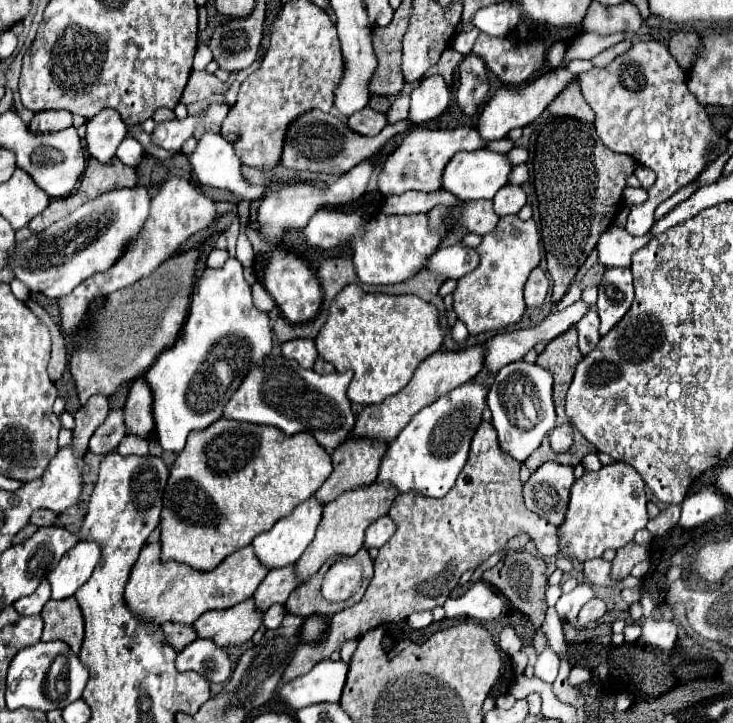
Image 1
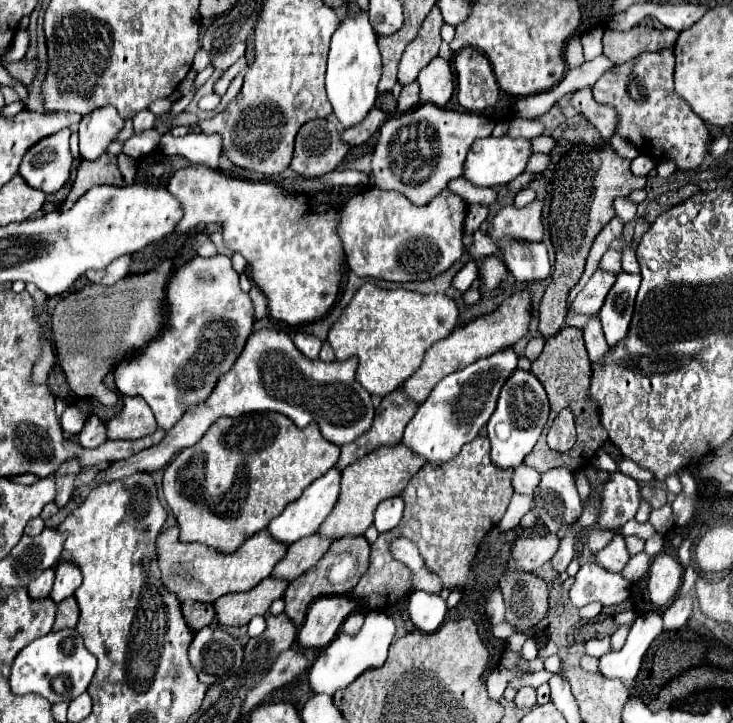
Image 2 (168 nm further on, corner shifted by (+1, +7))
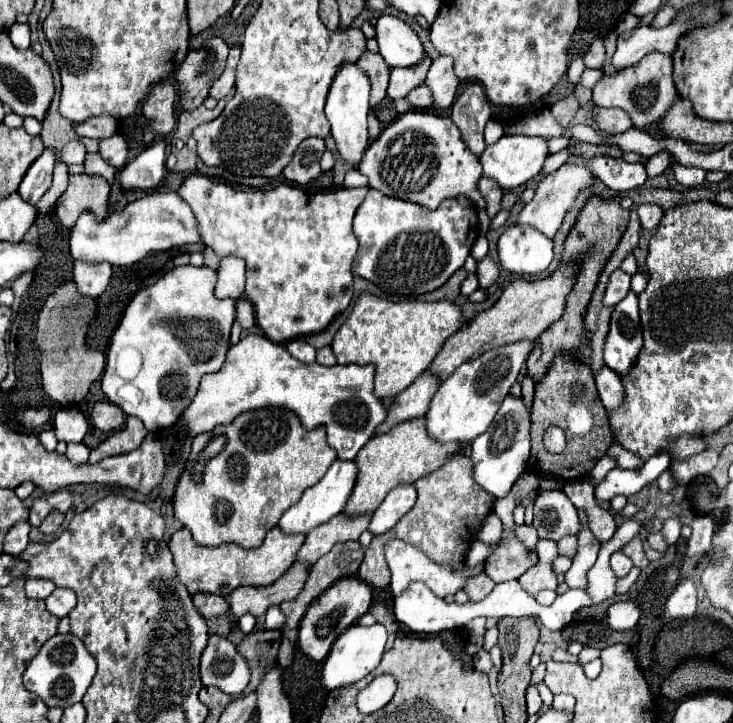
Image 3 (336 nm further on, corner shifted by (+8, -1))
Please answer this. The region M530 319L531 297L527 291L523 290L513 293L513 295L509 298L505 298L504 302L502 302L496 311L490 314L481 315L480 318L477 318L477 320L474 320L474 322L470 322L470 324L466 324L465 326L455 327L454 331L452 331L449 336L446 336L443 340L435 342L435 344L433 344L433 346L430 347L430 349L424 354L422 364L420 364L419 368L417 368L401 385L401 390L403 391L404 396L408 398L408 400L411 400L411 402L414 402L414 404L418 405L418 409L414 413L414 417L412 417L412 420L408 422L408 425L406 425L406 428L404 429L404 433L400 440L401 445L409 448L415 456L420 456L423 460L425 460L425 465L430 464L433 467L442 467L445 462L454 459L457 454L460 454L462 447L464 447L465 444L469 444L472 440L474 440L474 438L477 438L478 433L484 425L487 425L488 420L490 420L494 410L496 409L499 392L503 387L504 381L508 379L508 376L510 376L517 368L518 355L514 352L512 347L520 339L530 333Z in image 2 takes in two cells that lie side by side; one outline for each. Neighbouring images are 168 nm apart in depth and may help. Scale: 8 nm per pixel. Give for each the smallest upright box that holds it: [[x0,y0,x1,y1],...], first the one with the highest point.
[[401,290,531,405],[400,347,517,467]]

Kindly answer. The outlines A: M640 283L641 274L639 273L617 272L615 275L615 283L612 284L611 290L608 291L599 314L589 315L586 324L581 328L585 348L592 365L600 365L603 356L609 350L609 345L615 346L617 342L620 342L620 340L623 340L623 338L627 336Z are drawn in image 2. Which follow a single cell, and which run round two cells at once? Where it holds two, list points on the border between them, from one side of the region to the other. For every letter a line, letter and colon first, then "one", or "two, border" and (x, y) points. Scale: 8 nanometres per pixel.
A: two, border (598, 315), (604, 339), (609, 344)

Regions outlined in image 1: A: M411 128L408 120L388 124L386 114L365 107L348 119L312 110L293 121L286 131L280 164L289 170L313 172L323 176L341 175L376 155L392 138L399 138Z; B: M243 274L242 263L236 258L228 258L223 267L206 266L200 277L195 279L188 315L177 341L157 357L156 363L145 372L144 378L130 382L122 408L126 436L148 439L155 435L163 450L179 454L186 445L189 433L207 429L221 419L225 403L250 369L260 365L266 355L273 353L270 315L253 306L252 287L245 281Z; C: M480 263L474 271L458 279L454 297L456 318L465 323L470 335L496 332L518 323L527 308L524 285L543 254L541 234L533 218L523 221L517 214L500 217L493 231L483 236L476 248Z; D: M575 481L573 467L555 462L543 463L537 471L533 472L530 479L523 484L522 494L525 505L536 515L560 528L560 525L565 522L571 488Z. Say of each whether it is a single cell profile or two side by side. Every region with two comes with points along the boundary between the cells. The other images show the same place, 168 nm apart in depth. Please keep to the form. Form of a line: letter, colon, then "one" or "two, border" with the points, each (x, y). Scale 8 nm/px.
A: two, border (346, 119), (346, 125), (351, 130), (366, 135), (376, 134), (388, 124)
B: two, border (144, 378), (143, 380), (150, 391), (152, 400), (154, 434)
C: one
D: one

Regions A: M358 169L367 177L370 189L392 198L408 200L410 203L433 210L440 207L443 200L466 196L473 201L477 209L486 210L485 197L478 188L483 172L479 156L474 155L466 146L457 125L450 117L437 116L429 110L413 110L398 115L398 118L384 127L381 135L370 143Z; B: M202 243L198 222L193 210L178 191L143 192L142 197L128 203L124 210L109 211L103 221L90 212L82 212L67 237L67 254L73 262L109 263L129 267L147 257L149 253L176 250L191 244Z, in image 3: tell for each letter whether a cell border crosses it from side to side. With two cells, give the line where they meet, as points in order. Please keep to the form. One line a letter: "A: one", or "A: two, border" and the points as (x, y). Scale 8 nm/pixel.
A: one
B: one

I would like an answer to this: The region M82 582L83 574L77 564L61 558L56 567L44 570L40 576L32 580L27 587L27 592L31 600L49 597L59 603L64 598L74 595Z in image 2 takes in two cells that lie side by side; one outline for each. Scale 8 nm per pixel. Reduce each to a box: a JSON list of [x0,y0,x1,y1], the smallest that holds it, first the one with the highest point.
[[49,559,83,603],[27,567,55,600]]

